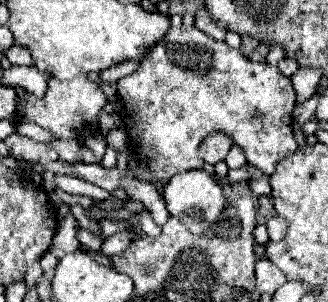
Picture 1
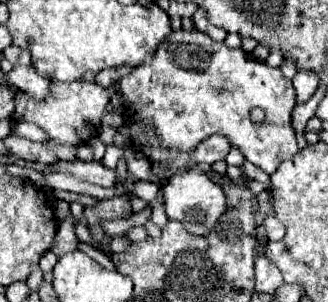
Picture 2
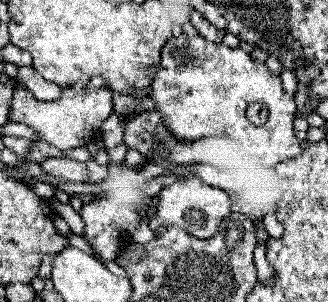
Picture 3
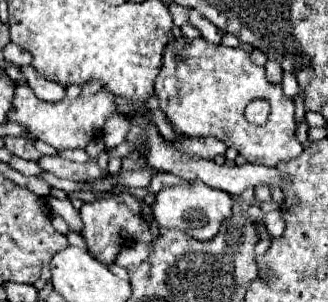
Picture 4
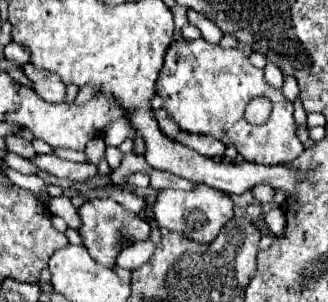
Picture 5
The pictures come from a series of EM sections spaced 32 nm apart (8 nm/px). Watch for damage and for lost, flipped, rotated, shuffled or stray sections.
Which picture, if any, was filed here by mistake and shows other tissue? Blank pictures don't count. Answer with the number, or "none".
none

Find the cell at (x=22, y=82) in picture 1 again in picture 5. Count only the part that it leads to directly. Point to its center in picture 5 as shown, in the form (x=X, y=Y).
(x=47, y=88)

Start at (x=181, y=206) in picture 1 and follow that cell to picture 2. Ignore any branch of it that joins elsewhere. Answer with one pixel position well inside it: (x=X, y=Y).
(x=193, y=198)

